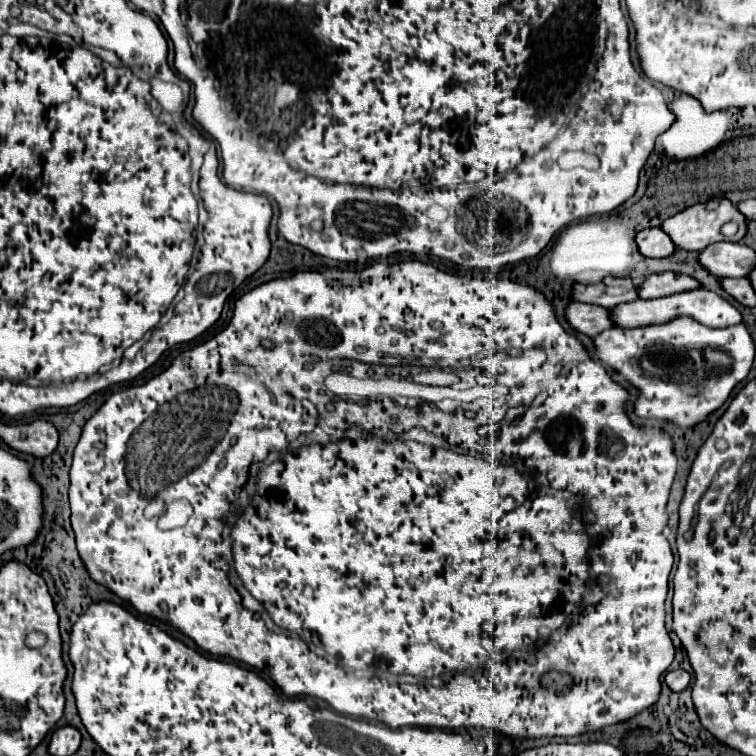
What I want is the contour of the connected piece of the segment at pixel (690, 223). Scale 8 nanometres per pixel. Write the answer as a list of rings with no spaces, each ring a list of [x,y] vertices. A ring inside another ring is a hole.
[[[722,198],[722,200],[710,200],[710,202],[706,202],[706,204],[694,204],[694,206],[690,206],[690,208],[686,208],[686,210],[682,210],[682,212],[678,212],[676,216],[672,216],[672,218],[668,218],[660,228],[672,238],[672,242],[678,246],[678,248],[682,248],[682,250],[696,250],[696,252],[700,252],[700,250],[704,250],[706,246],[710,246],[710,244],[714,244],[714,242],[724,242],[724,240],[728,240],[728,242],[740,242],[744,236],[746,236],[746,218],[740,214],[740,210],[730,202],[730,200],[726,200],[726,198]],[[726,222],[738,222],[740,224],[740,230],[738,230],[738,234],[736,236],[724,236],[722,232],[720,232],[720,228],[726,224]]]

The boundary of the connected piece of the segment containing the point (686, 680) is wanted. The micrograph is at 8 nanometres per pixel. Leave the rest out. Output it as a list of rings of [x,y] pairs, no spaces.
[[[672,670],[672,676],[666,676],[664,680],[670,686],[670,690],[682,692],[690,684],[690,674],[686,670]]]

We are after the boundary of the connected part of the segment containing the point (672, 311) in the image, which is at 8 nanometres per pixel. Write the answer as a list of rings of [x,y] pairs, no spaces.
[[[700,288],[700,290],[690,290],[690,292],[680,292],[680,294],[672,294],[666,298],[656,298],[656,300],[636,300],[636,302],[628,302],[628,304],[620,304],[612,310],[612,320],[616,318],[616,326],[622,328],[640,328],[640,326],[648,326],[648,324],[664,324],[668,320],[680,318],[680,316],[688,316],[698,320],[700,324],[706,324],[710,328],[726,328],[726,326],[734,326],[734,324],[742,324],[742,314],[722,296]]]

